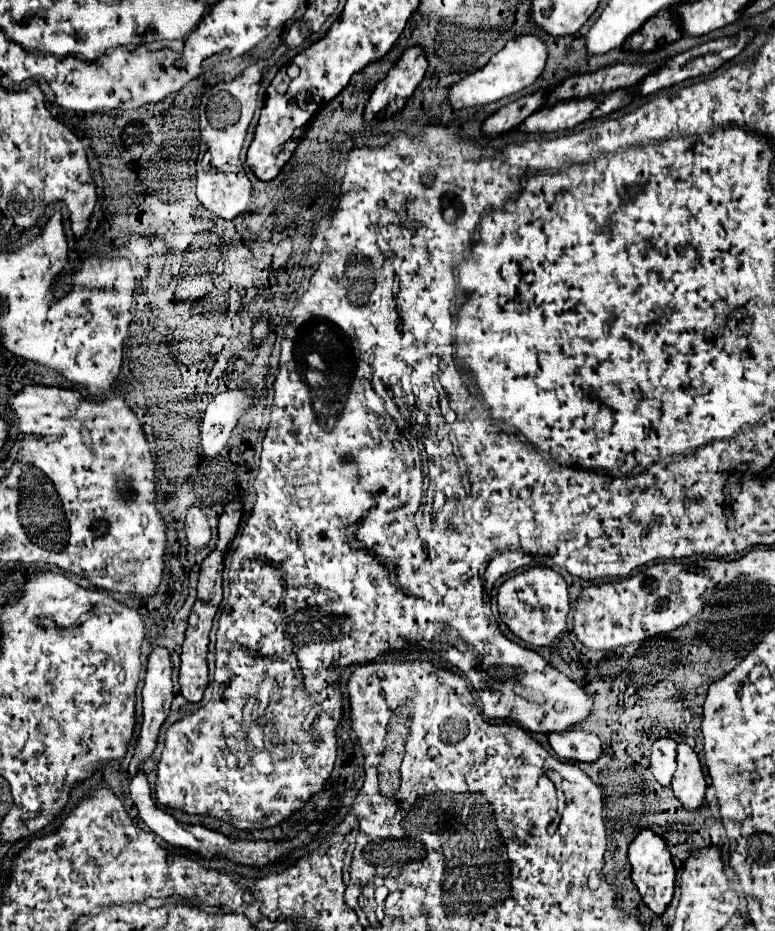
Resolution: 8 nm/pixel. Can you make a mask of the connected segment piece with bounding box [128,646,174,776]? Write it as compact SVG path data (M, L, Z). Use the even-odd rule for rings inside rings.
M156 646L146 662L146 676L144 676L144 688L142 688L142 724L140 724L140 734L136 738L136 746L132 752L132 760L130 760L130 768L128 774L134 776L136 770L146 762L146 758L154 752L156 748L156 738L160 732L160 726L164 724L168 712L170 712L170 704L172 704L174 692L172 692L172 662L170 662L170 652L162 646Z

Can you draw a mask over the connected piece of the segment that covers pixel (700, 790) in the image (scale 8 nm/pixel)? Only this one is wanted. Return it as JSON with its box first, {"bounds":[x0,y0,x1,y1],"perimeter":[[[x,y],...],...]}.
{"bounds":[672,744,706,812],"perimeter":[[[678,744],[678,768],[672,778],[672,790],[686,812],[698,812],[704,806],[706,780],[702,766],[696,752],[686,744]]]}

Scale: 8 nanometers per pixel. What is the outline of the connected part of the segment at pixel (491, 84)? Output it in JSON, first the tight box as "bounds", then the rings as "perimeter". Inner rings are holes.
{"bounds":[448,36,546,110],"perimeter":[[[518,36],[508,40],[508,44],[496,52],[496,56],[492,56],[492,60],[476,70],[474,74],[468,74],[464,80],[452,84],[448,88],[448,106],[452,110],[462,110],[462,108],[476,108],[476,106],[486,106],[490,102],[496,102],[500,98],[512,96],[516,92],[520,92],[522,88],[528,88],[544,70],[544,58],[546,58],[546,48],[542,44],[542,40],[538,40],[536,36]]]}

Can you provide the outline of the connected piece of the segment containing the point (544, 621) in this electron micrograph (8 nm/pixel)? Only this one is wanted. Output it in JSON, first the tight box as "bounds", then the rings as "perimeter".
{"bounds":[498,568,570,646],"perimeter":[[[532,568],[508,578],[498,590],[500,620],[524,642],[548,646],[564,628],[570,612],[570,594],[560,574],[550,568]]]}

